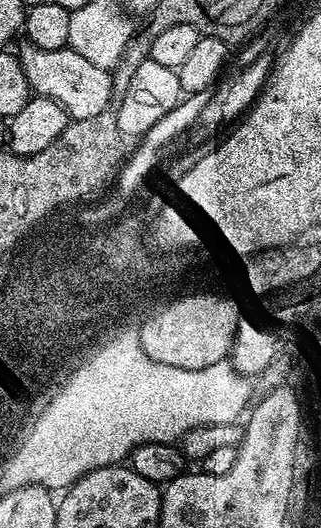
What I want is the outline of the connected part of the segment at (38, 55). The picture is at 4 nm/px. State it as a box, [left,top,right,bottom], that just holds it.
[16,41,116,120]

